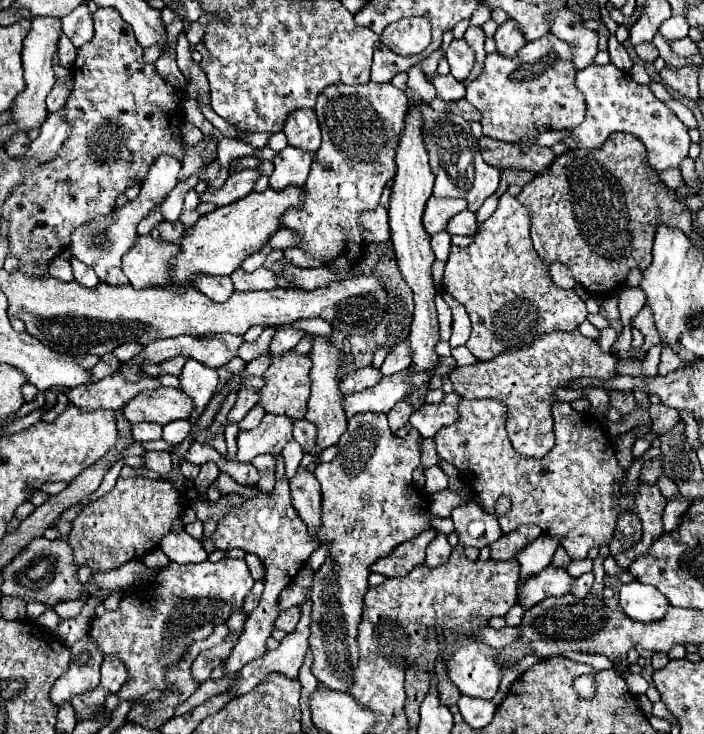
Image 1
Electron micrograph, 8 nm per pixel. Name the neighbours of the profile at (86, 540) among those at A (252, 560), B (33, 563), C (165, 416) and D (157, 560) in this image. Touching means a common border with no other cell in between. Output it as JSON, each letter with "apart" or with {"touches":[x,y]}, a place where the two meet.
{"A":"apart","B":{"touches":[71,554]},"C":"apart","D":{"touches":[150,551]}}

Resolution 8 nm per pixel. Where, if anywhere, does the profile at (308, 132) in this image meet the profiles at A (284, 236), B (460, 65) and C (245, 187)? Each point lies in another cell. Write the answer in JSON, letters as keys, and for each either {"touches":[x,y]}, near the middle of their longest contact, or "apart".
{"A":"apart","B":"apart","C":"apart"}

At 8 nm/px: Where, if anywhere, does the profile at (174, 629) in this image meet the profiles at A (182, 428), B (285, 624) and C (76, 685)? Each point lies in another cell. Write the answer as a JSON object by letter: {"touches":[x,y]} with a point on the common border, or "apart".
{"A":"apart","B":"apart","C":{"touches":[96,644]}}

